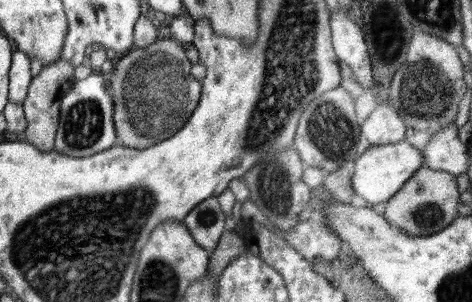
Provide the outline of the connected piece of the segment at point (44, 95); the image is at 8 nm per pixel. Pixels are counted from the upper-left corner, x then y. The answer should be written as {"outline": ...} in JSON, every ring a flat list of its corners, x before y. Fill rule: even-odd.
{"outline":[[62,59,54,61,50,66,42,67,38,76,31,79,27,96,22,101,23,112,27,120,24,136,28,143,42,152,52,151,54,148,62,97,76,82,74,68,75,66]]}

